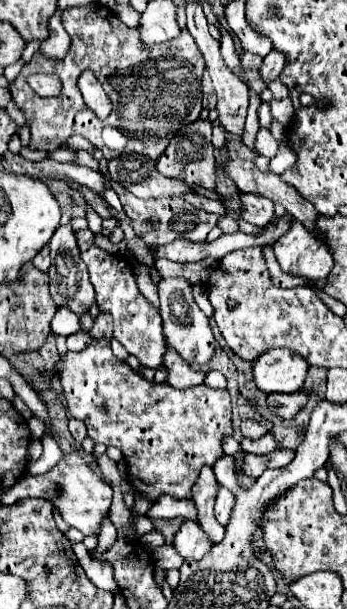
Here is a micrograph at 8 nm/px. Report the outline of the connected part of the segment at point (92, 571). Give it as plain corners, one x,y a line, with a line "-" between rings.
73,543
73,551
81,563
81,567
85,569
87,577
92,583
100,589
111,591
114,593
119,591
117,583
115,583
113,577
113,567
109,563
103,563
103,561
93,561
89,557
89,551
83,543

